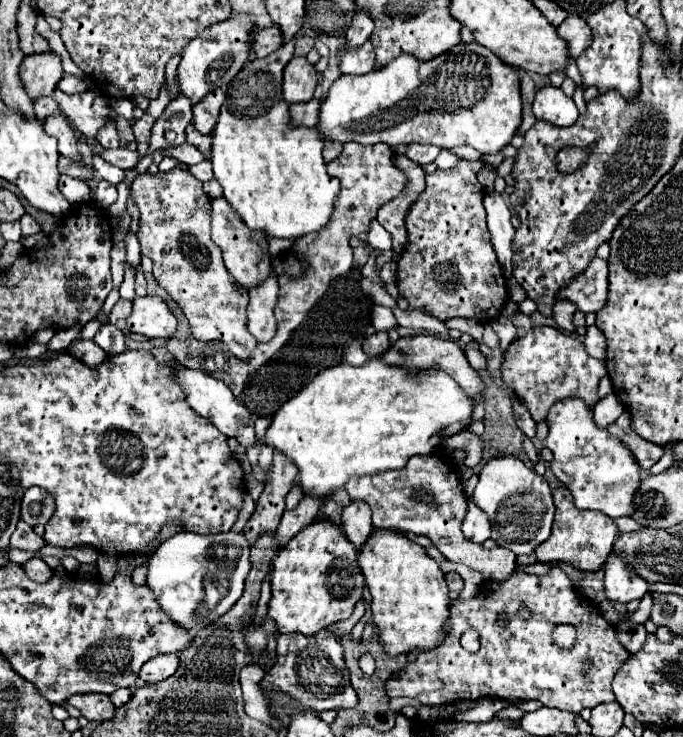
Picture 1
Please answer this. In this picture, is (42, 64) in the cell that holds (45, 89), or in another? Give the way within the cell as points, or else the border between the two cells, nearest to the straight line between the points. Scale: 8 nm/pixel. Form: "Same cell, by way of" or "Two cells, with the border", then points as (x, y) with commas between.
Same cell, by way of (46, 77)

